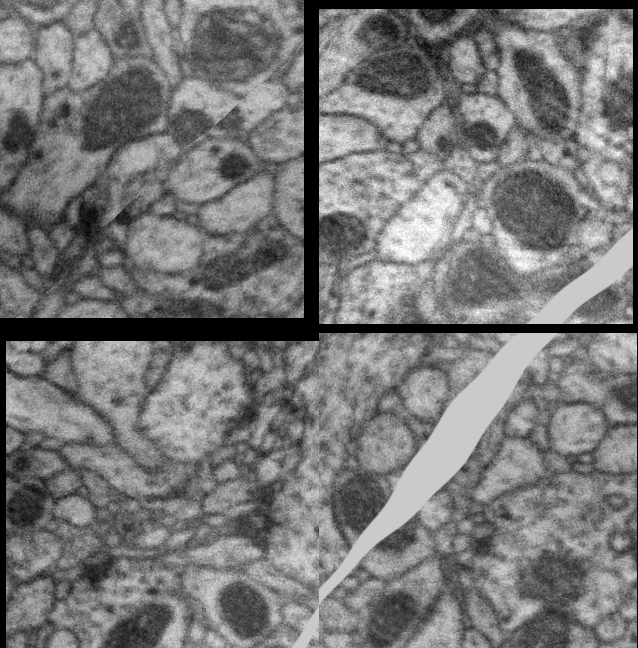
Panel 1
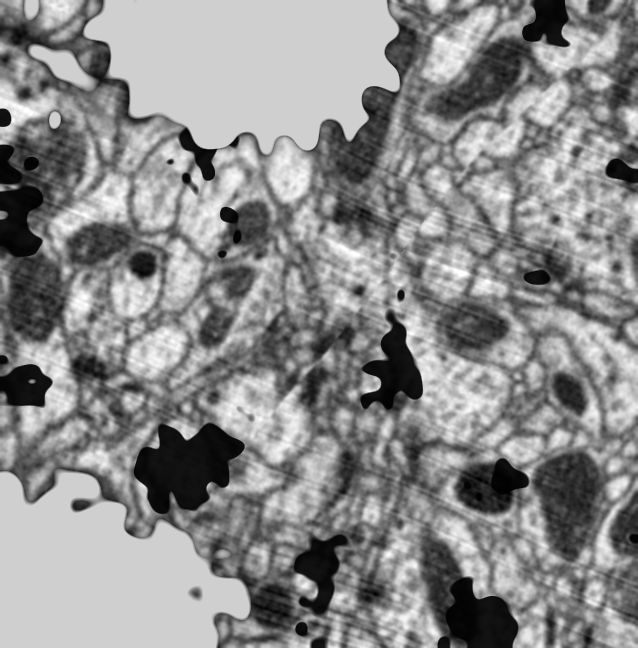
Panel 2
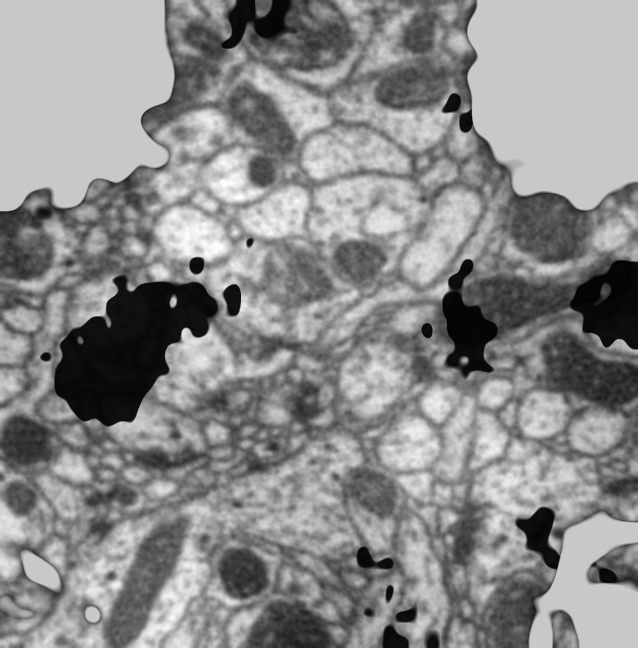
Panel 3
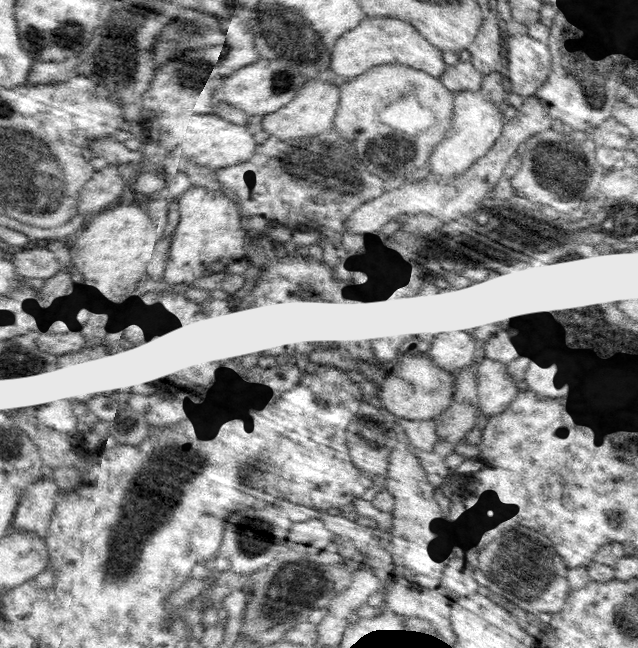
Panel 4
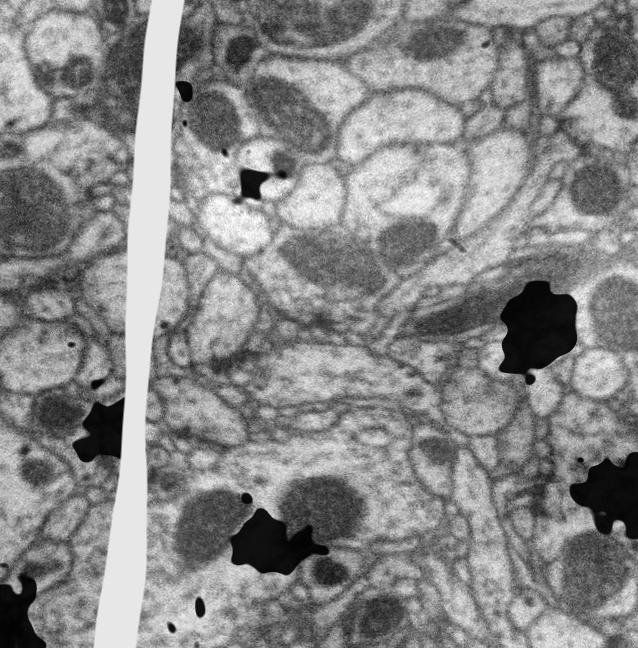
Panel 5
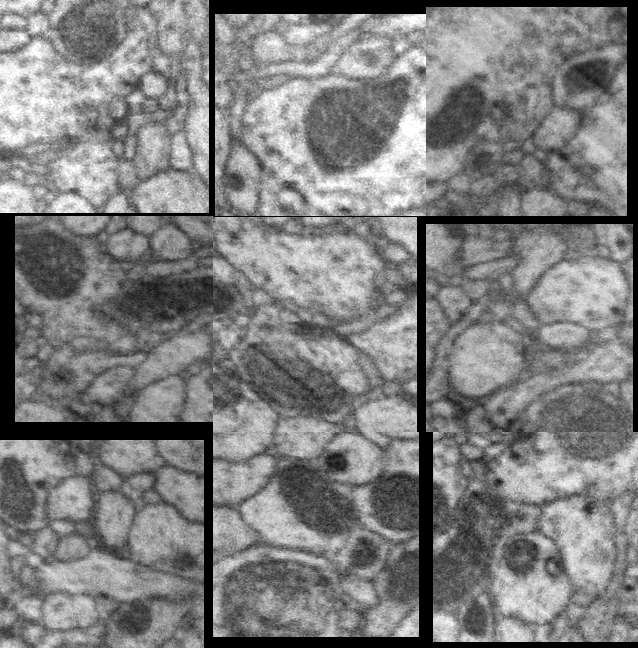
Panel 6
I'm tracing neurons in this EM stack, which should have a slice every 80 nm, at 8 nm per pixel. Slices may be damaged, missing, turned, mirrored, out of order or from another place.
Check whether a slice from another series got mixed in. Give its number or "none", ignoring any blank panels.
none

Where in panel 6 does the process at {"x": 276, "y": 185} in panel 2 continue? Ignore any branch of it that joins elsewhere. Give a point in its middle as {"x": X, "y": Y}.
{"x": 126, "y": 448}

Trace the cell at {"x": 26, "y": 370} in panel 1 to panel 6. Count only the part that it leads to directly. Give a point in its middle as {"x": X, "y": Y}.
{"x": 570, "y": 335}

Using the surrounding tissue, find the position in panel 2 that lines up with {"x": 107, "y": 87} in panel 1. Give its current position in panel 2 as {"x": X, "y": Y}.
{"x": 11, "y": 298}

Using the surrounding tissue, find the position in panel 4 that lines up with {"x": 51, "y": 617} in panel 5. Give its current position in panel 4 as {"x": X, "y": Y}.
{"x": 34, "y": 612}

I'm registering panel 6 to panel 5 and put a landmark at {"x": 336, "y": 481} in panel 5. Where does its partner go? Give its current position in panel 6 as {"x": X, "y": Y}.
{"x": 335, "y": 159}

